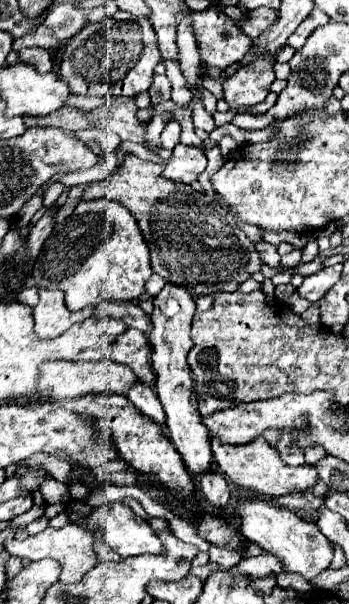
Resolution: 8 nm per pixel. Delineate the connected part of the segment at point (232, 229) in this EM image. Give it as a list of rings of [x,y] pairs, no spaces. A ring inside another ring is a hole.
[[[126,153],[116,175],[112,175],[108,183],[90,183],[80,199],[90,201],[106,197],[128,207],[150,247],[154,273],[166,281],[188,285],[196,289],[196,295],[236,291],[240,283],[244,283],[252,273],[260,271],[262,261],[254,245],[214,197],[202,195],[190,185],[184,185],[182,193],[178,183],[162,177],[162,169],[164,165],[148,163],[132,153]]]

